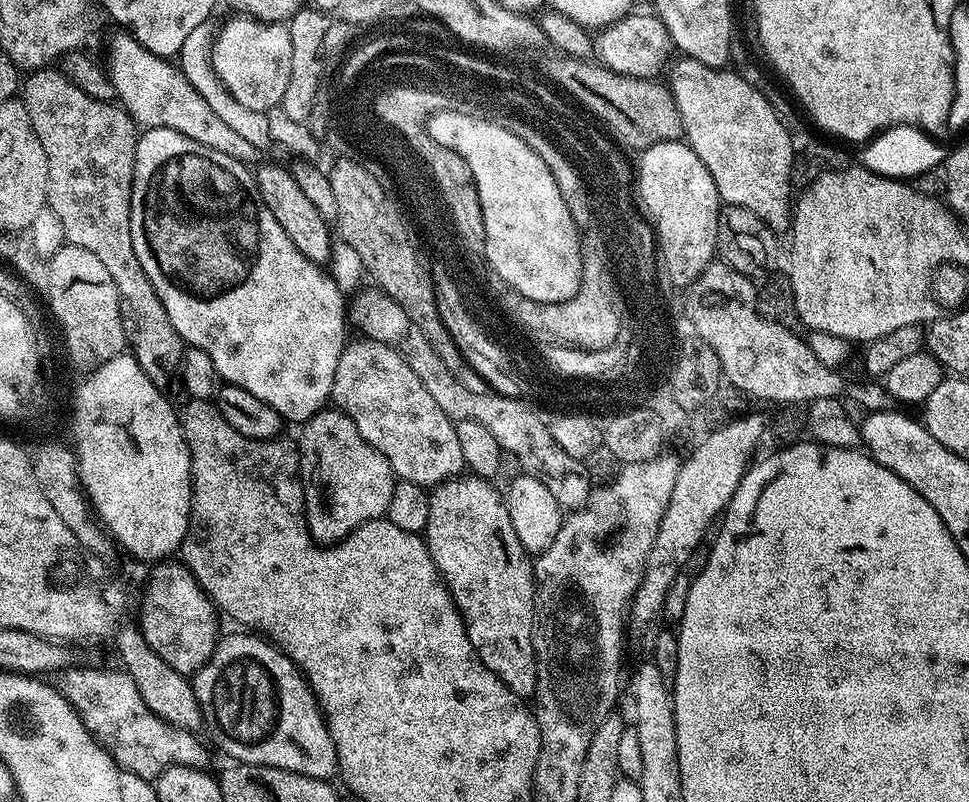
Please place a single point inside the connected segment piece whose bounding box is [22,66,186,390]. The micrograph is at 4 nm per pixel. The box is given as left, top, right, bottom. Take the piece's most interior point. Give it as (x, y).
(90, 144)

